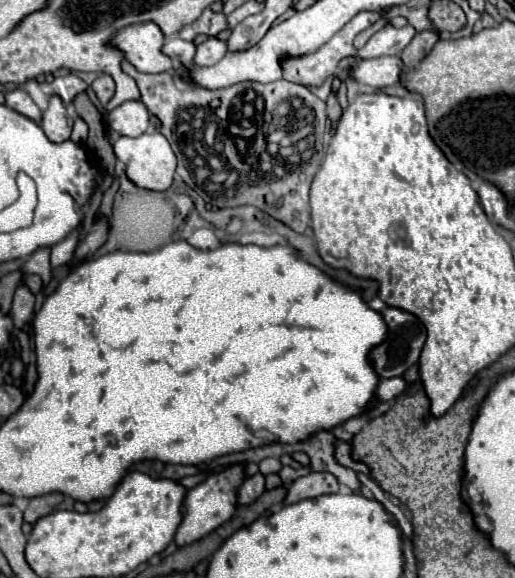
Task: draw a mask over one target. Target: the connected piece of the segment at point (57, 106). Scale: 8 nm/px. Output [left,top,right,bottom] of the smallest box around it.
[40,97,74,143]

